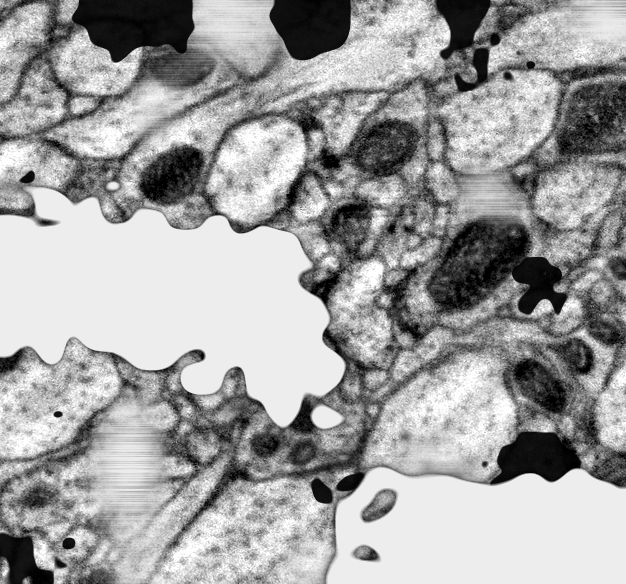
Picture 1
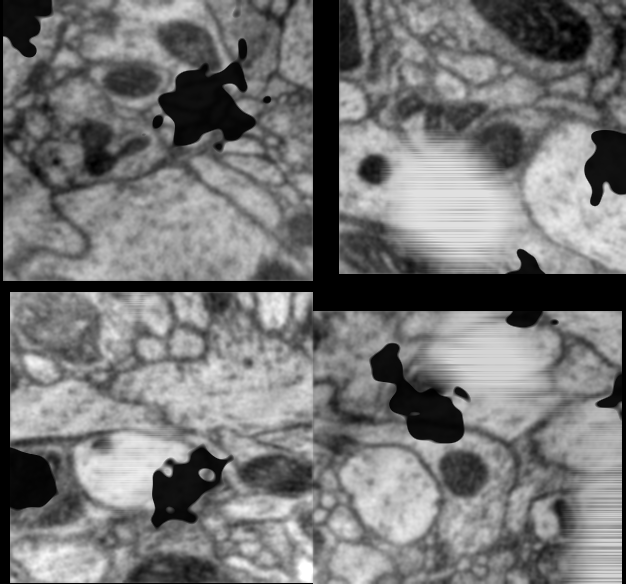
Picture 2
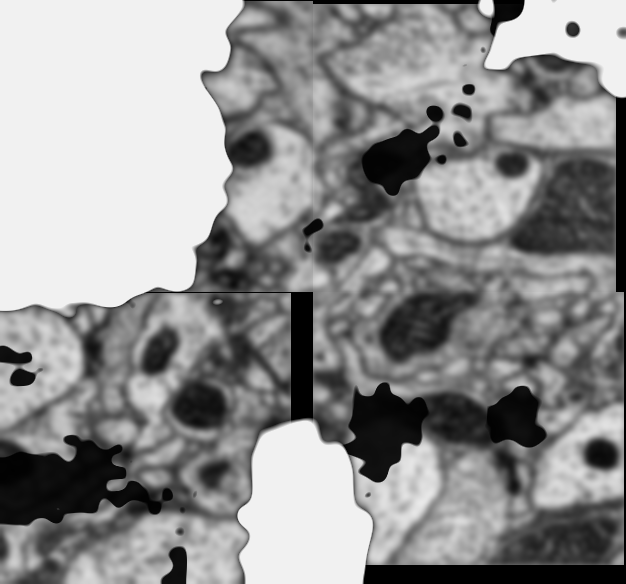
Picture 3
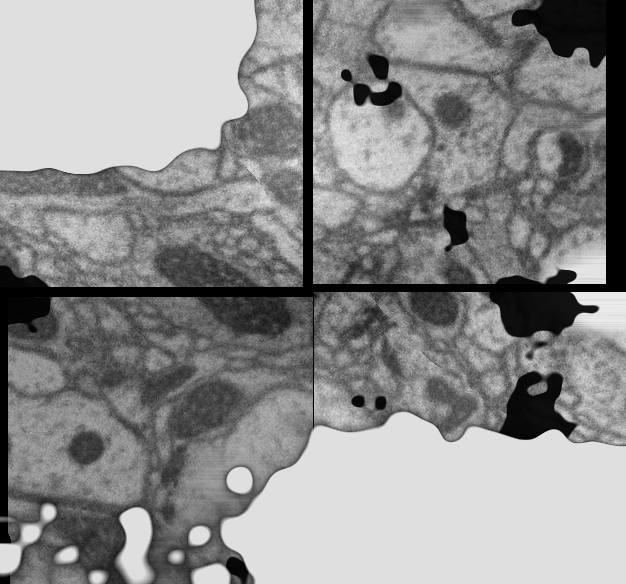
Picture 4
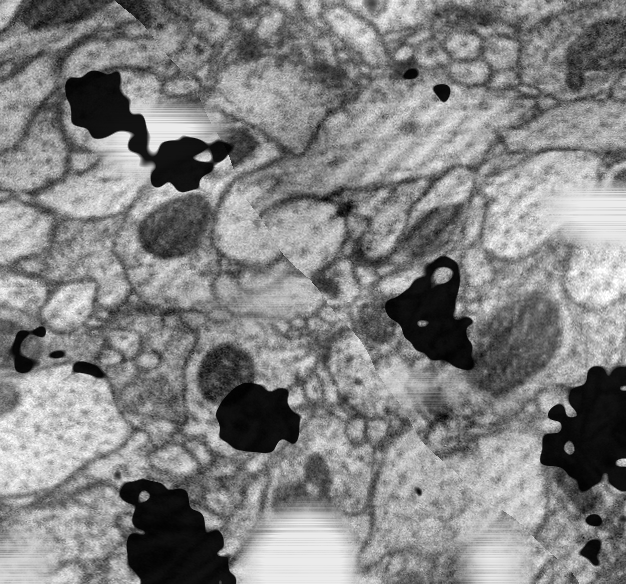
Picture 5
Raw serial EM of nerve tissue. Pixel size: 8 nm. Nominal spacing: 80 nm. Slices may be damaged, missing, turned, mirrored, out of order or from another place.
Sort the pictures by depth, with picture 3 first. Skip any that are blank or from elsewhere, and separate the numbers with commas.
3, 4, 2, 1, 5

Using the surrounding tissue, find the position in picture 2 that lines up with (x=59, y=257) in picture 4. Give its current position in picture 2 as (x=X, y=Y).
(x=388, y=4)

